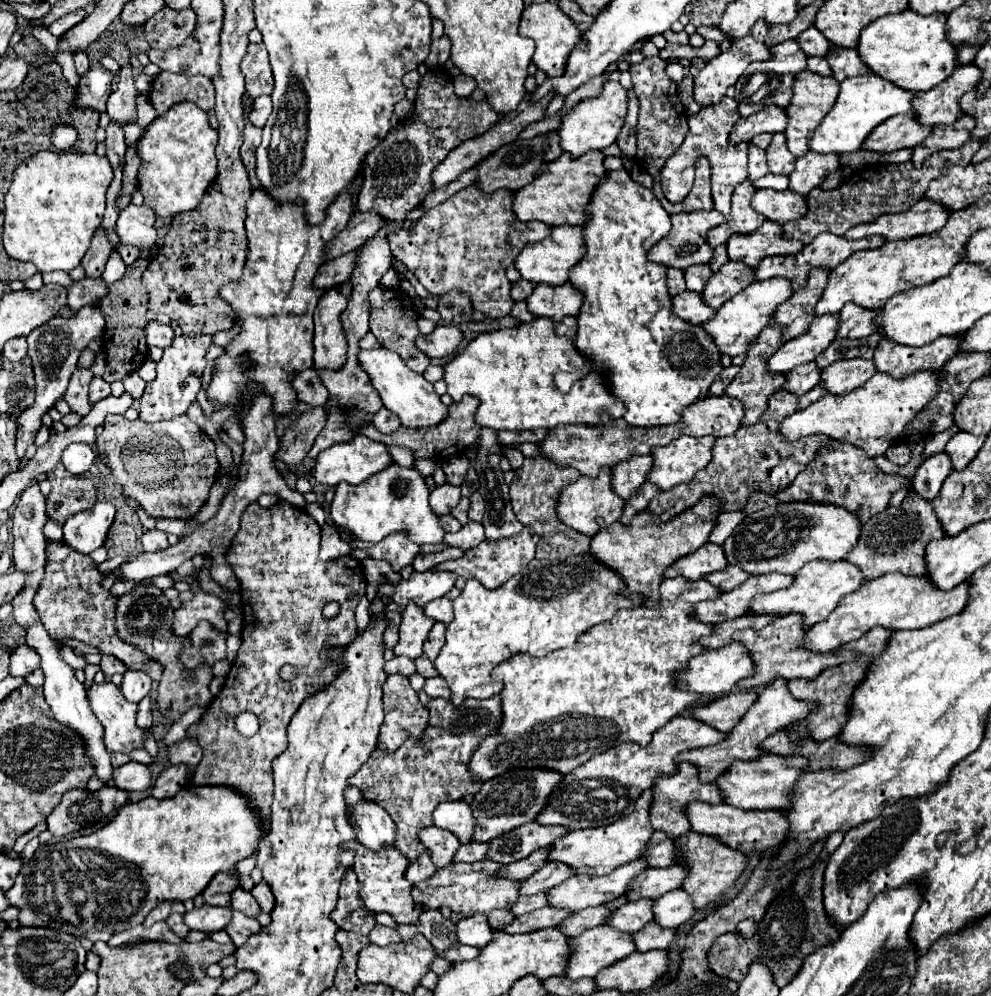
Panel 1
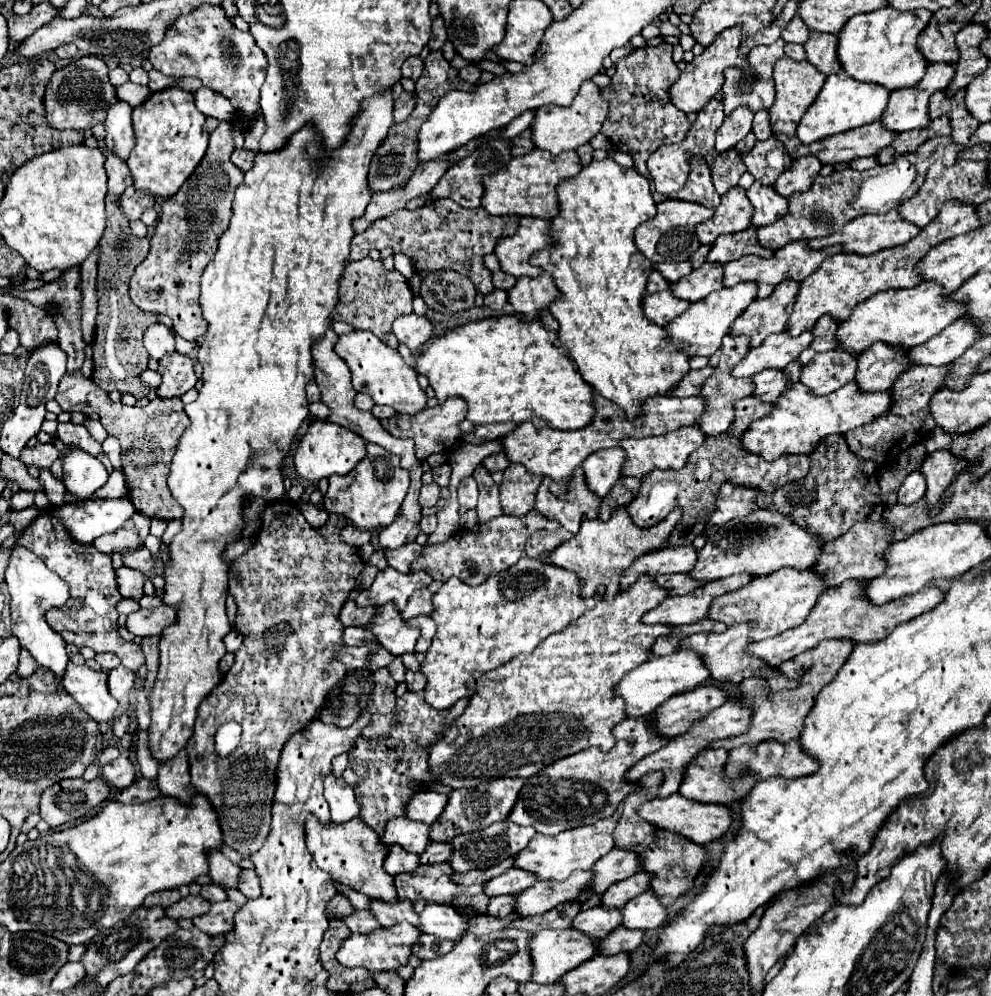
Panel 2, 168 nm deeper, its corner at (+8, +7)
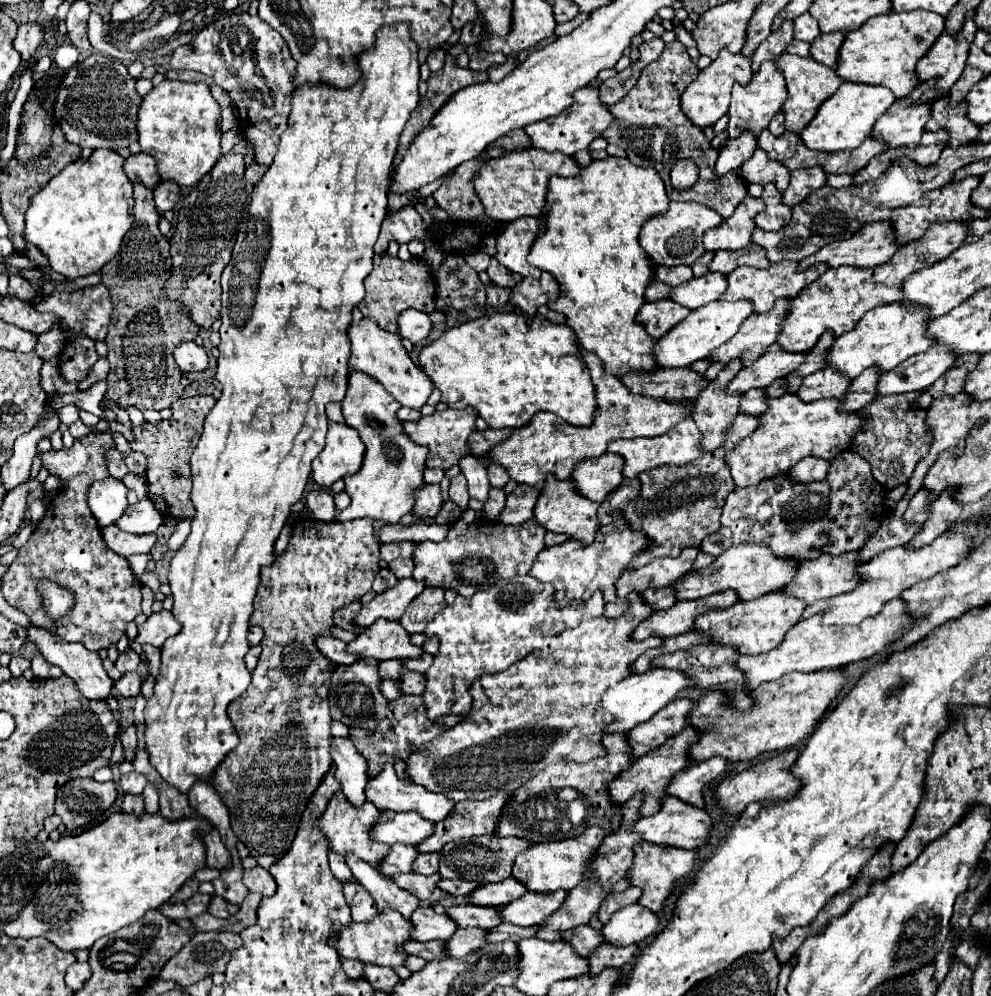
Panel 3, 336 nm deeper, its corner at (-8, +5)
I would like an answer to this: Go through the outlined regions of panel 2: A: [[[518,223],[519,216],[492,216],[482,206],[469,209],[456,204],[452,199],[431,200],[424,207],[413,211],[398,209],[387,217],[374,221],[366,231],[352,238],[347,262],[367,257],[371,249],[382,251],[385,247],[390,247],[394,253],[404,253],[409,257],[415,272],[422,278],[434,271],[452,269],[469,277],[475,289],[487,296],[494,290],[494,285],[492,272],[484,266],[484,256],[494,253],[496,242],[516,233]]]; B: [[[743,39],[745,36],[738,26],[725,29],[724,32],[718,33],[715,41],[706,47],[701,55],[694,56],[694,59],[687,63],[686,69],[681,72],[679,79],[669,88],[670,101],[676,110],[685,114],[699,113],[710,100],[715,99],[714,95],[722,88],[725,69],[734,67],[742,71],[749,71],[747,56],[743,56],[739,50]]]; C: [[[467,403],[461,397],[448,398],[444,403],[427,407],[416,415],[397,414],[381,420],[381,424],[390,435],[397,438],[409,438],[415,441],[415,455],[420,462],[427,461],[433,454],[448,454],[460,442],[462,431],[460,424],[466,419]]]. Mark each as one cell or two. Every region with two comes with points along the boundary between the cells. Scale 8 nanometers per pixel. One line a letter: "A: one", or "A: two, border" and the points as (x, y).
A: one
B: one
C: one

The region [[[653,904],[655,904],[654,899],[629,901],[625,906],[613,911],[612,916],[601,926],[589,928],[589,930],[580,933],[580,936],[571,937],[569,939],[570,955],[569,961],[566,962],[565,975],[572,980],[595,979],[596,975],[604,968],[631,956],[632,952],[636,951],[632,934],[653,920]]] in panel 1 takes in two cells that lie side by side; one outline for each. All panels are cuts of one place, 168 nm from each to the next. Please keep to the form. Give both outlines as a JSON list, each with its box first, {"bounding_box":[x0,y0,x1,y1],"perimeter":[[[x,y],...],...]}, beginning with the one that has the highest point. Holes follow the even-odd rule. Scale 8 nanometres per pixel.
[{"bounding_box":[605,899,655,934],"perimeter":[[[654,899],[629,901],[625,906],[613,911],[605,923],[617,931],[635,934],[653,920],[653,904],[655,904]]]},{"bounding_box":[565,923,636,979],"perimeter":[[[606,923],[569,939],[570,955],[565,975],[569,979],[595,979],[604,968],[636,951],[632,934],[617,931]]]}]

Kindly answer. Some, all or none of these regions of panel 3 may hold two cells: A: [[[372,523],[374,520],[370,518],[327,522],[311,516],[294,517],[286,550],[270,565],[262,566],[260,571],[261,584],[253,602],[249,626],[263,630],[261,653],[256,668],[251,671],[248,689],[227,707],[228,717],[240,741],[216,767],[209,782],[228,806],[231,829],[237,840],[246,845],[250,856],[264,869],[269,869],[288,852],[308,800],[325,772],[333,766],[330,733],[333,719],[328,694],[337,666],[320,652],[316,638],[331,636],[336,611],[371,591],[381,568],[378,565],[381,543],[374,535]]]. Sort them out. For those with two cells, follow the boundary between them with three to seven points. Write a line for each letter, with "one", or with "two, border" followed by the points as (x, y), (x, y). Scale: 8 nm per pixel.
A: one

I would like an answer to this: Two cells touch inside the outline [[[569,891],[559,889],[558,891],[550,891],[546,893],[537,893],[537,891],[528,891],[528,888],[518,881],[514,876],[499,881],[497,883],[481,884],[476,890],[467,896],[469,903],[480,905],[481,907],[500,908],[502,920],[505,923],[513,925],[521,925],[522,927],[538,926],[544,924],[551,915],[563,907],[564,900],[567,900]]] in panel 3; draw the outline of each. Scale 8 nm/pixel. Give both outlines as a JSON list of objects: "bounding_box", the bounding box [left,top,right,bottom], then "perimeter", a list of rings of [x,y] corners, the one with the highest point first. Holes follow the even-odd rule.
[{"bounding_box":[467,876,528,908],"perimeter":[[[510,876],[497,883],[481,884],[481,887],[472,891],[467,898],[469,903],[473,905],[501,908],[514,899],[519,899],[527,891],[528,888],[524,883],[518,881],[514,876]]]},{"bounding_box":[500,889,569,927],"perimeter":[[[565,889],[546,893],[527,891],[519,899],[514,899],[500,908],[502,920],[522,927],[544,924],[551,915],[563,907],[568,895],[569,891]]]}]

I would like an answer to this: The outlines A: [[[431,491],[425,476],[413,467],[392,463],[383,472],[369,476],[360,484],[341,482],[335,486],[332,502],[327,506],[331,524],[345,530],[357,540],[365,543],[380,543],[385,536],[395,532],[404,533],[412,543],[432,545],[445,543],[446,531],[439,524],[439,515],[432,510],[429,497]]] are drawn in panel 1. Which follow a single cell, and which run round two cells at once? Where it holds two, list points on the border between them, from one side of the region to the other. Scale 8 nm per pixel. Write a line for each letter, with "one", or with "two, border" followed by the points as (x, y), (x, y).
A: one

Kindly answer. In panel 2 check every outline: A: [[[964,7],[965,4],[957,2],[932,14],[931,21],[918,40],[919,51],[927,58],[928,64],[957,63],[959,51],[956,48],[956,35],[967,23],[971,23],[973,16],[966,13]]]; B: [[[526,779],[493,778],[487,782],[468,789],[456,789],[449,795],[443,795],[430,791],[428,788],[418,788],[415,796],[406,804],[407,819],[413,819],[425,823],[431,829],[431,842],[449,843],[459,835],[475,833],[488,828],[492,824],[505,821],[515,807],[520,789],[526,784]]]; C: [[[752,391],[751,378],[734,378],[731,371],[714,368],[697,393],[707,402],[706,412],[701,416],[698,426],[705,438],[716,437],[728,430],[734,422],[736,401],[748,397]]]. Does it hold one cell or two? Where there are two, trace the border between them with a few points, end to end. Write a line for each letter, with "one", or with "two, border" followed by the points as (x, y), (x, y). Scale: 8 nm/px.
A: one
B: two, border (447, 795), (446, 804), (442, 812), (429, 826)
C: one

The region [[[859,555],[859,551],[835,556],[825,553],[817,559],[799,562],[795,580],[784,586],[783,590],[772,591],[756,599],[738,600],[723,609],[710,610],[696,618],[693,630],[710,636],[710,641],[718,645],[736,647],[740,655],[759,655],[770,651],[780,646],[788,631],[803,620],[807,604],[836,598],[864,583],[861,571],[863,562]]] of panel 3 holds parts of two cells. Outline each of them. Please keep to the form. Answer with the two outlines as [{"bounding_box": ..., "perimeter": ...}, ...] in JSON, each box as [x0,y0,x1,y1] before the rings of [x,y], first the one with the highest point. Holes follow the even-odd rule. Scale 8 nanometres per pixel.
[{"bounding_box":[783,551,864,604],"perimeter":[[[849,551],[849,553],[835,556],[825,553],[818,556],[817,559],[799,562],[799,571],[795,580],[788,583],[788,586],[784,586],[783,590],[788,592],[789,595],[803,599],[806,604],[833,599],[856,590],[856,587],[864,583],[864,576],[861,571],[863,562],[859,555],[859,551]]]},{"bounding_box":[693,590,807,655],"perimeter":[[[784,590],[772,591],[751,600],[738,600],[730,607],[710,610],[696,618],[693,630],[710,636],[718,645],[736,647],[740,655],[759,655],[780,646],[788,631],[803,620],[807,604]]]}]

